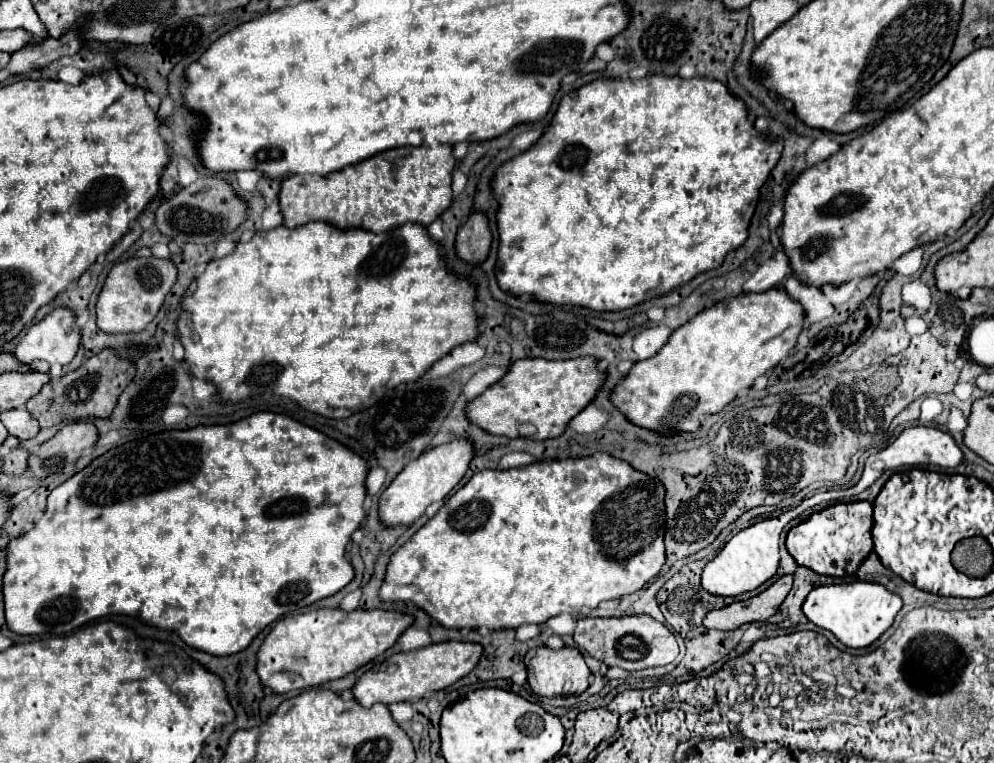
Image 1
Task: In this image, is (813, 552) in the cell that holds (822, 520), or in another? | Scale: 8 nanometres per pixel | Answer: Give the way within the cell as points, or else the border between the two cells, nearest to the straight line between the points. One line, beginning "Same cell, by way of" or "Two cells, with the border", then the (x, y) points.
Same cell, by way of (814, 550)

